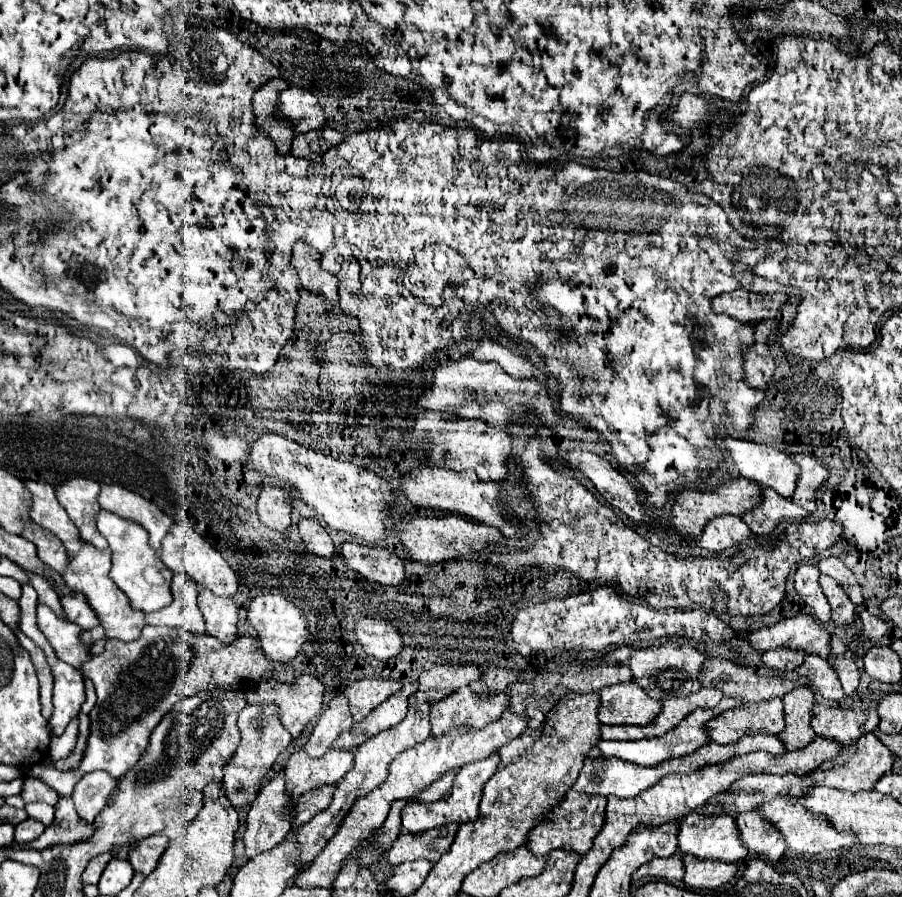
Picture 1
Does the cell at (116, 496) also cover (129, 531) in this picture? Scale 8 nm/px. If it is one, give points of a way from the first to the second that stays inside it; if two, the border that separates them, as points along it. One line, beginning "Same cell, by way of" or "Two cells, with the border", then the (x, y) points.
Two cells, with the border (101, 509), (109, 510), (114, 514), (118, 514), (118, 516), (122, 516), (122, 518), (133, 520), (145, 526), (149, 532), (150, 546), (159, 555)

